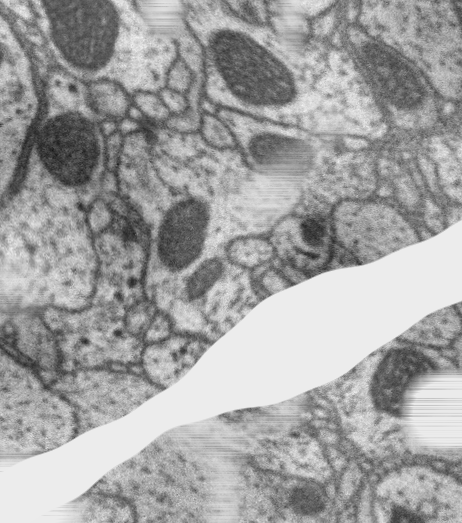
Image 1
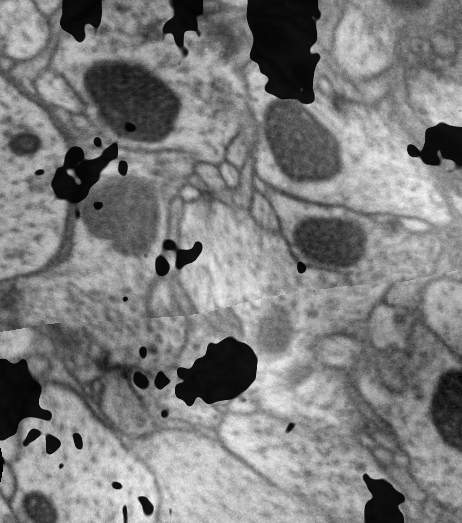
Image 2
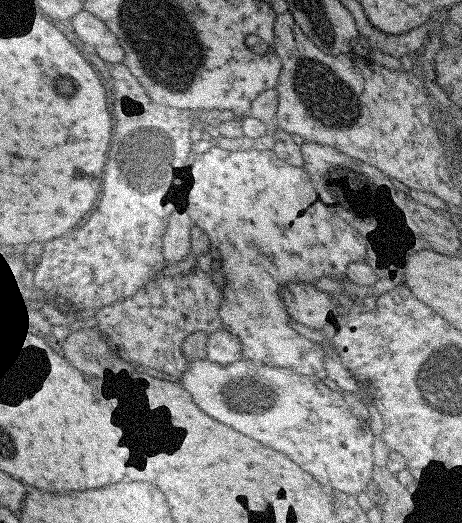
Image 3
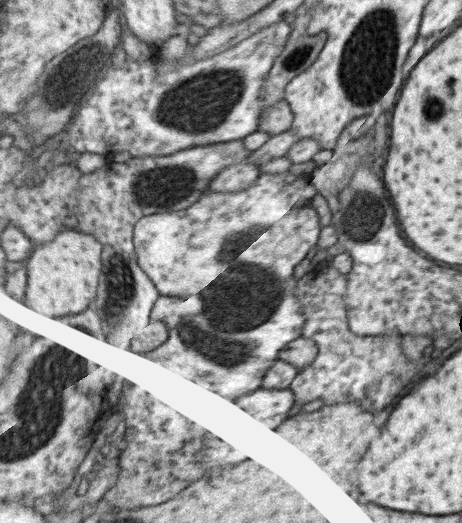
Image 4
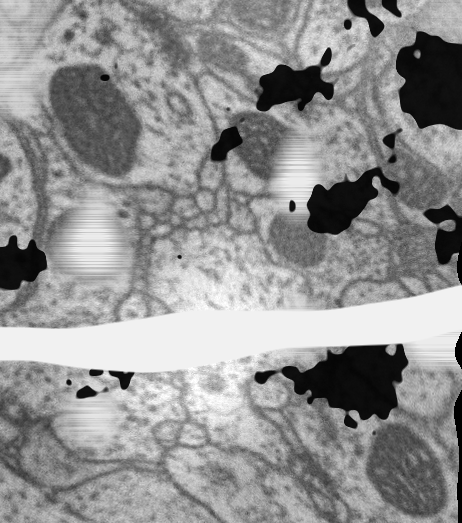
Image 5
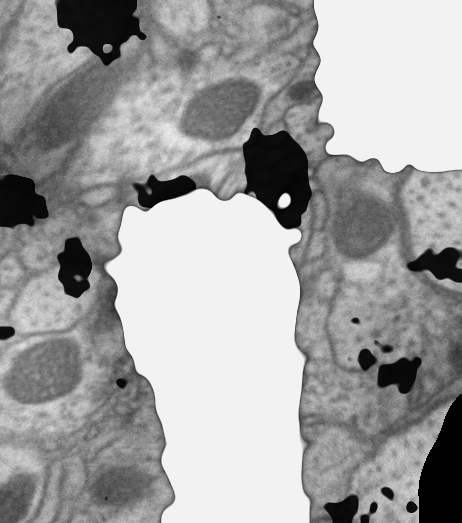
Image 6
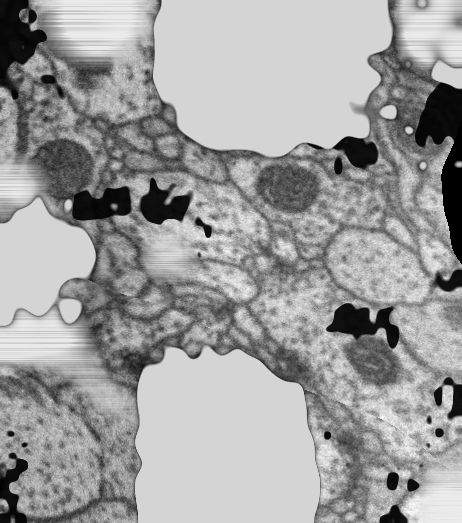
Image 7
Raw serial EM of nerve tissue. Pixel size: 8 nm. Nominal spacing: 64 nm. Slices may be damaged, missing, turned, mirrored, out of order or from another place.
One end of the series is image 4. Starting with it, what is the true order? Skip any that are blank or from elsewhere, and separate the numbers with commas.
4, 6, 1, 2, 5, 3, 7

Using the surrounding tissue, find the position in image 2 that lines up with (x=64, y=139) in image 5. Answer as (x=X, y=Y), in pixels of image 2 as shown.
(x=101, y=117)

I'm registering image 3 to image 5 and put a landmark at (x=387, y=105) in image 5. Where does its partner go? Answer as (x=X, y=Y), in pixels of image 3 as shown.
(x=441, y=74)

